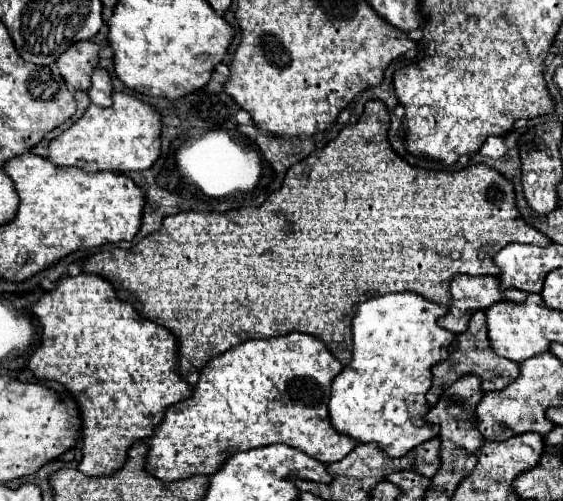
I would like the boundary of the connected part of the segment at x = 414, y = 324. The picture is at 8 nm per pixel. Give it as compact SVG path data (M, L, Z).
M387 293L381 297L367 299L355 305L351 319L353 333L353 353L349 365L331 381L329 397L329 417L333 427L359 443L375 443L387 457L403 457L407 451L419 443L433 439L439 433L437 425L427 425L423 415L427 413L425 393L431 387L431 367L447 359L447 347L453 341L453 333L439 327L437 319L447 313L445 305L435 305L425 301L415 293Z

